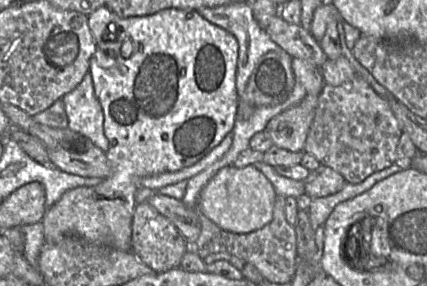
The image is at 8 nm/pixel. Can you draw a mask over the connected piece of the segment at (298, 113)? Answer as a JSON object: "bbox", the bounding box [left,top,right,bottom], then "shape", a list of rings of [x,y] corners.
{"bbox":[263,93,317,152],"shape":[[[307,93],[300,103],[273,117],[263,132],[269,135],[278,148],[303,152],[317,102],[317,95]]]}

